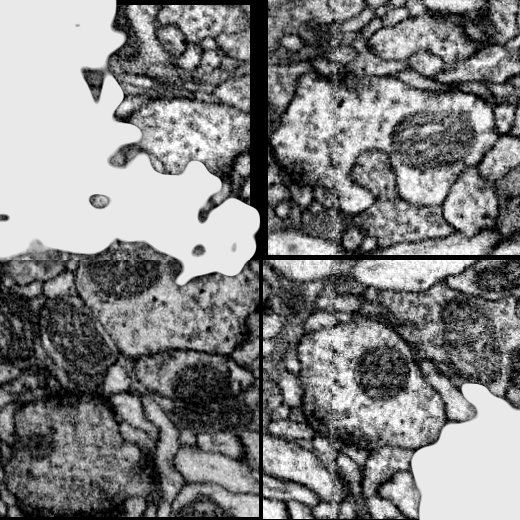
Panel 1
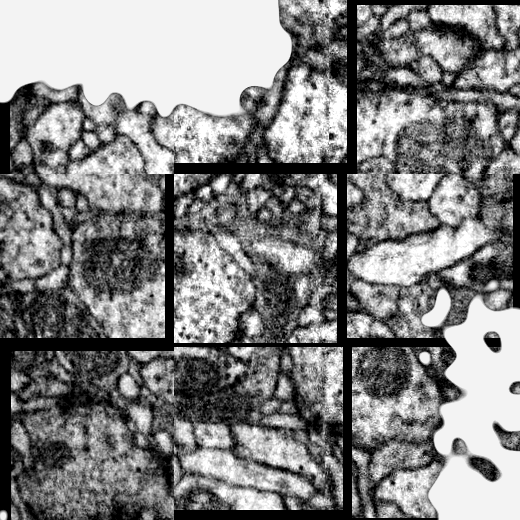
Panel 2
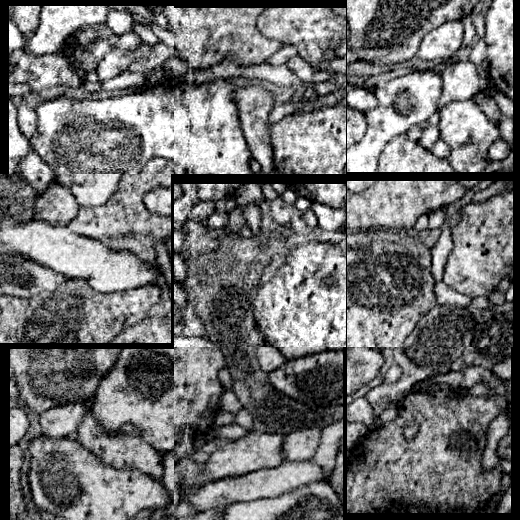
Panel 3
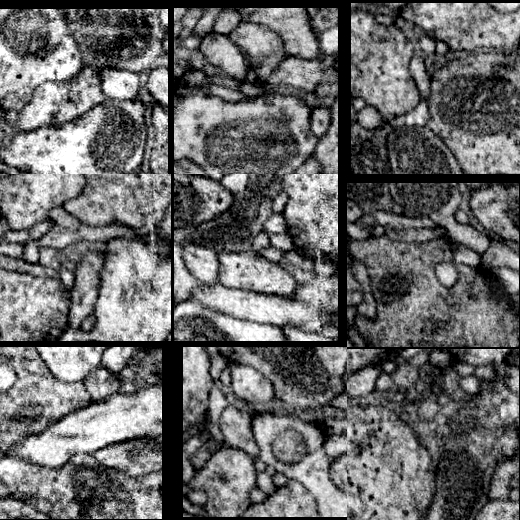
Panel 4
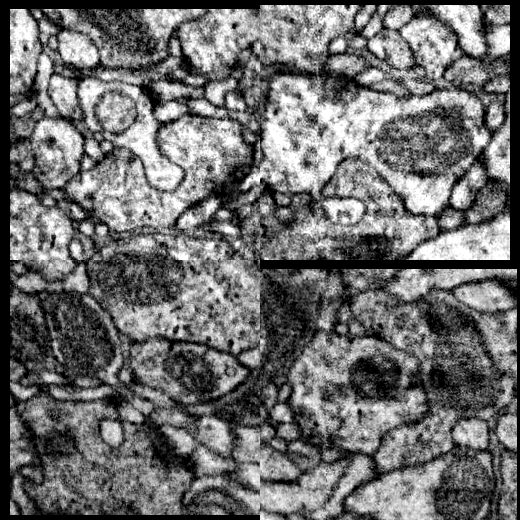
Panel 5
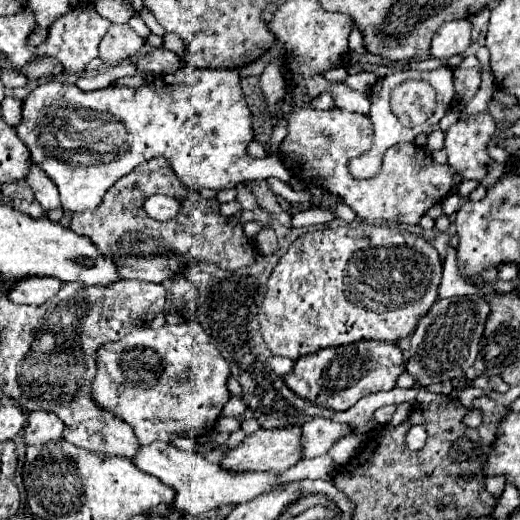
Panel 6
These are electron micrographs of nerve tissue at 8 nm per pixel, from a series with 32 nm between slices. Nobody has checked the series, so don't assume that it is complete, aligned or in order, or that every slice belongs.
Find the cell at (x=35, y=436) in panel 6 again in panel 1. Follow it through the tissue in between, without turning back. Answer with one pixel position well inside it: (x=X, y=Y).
(x=458, y=406)

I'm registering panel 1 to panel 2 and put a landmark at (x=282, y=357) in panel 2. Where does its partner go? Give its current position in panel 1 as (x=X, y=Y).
(x=289, y=366)

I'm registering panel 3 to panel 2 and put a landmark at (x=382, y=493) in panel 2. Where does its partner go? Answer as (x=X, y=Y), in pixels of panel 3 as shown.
(x=152, y=497)

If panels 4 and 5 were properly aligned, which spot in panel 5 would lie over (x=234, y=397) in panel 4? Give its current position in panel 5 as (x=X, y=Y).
(x=61, y=63)

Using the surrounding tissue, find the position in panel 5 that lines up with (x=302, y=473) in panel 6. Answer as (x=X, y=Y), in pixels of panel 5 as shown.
(x=226, y=468)

